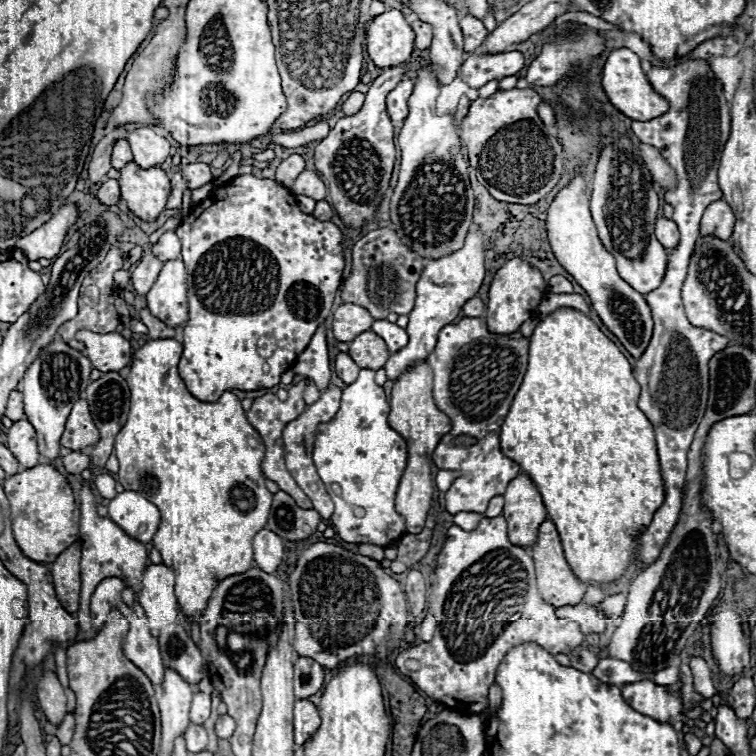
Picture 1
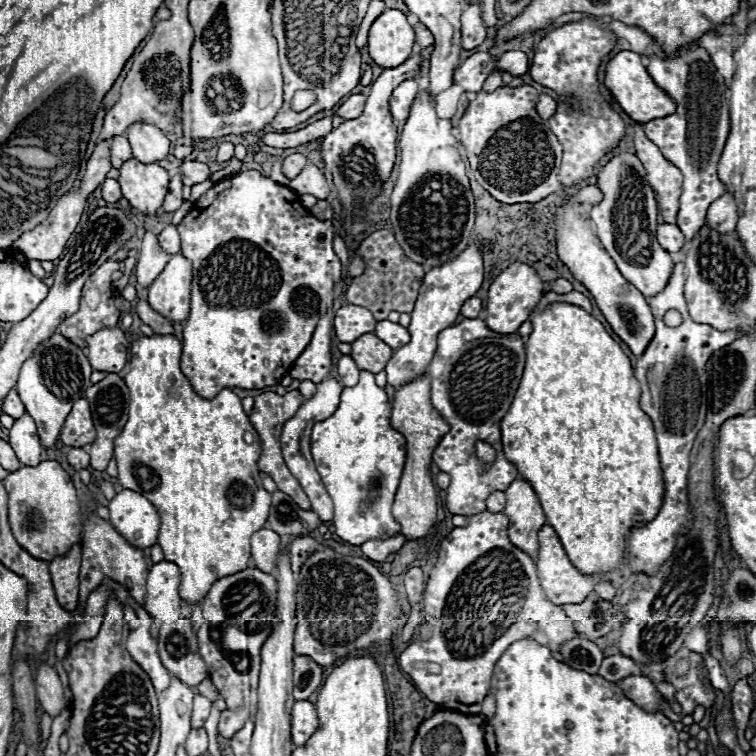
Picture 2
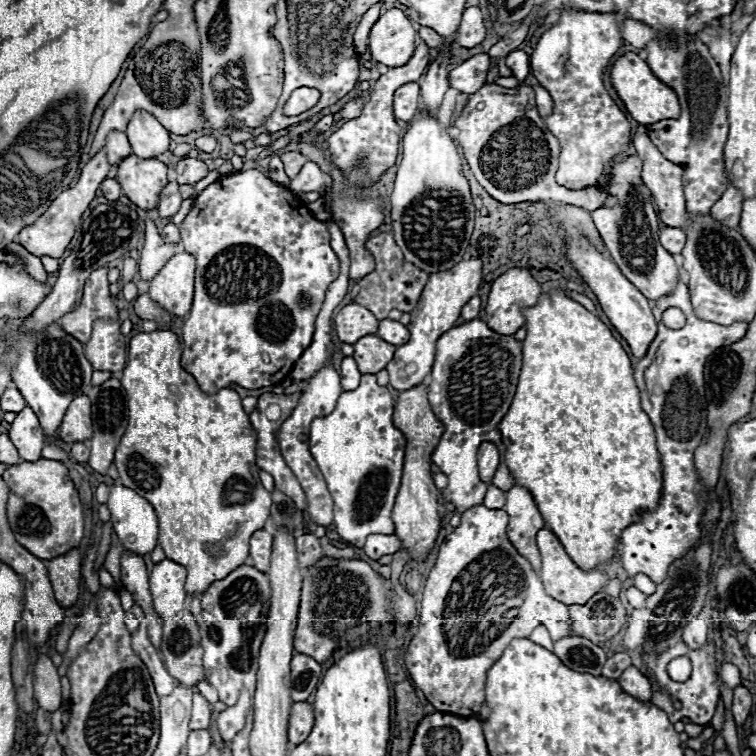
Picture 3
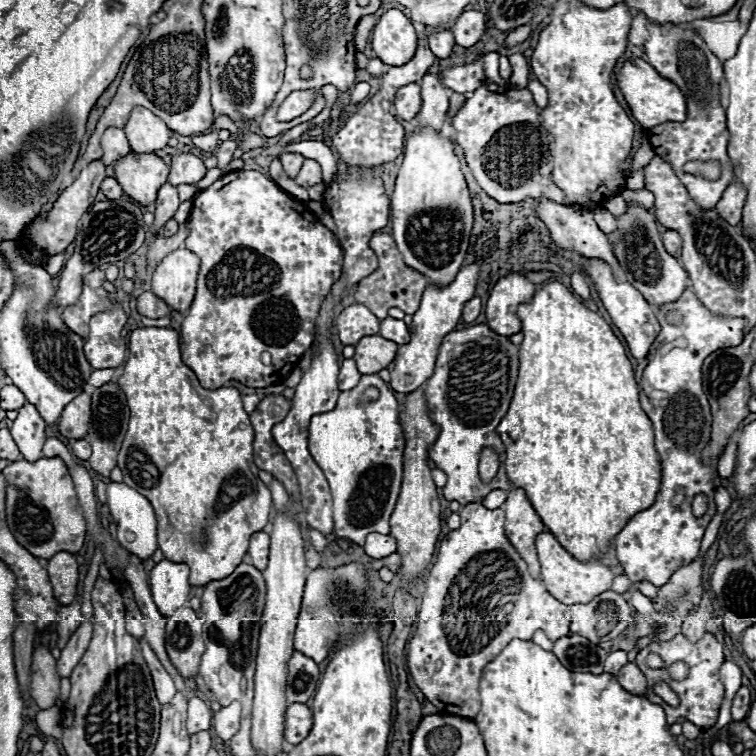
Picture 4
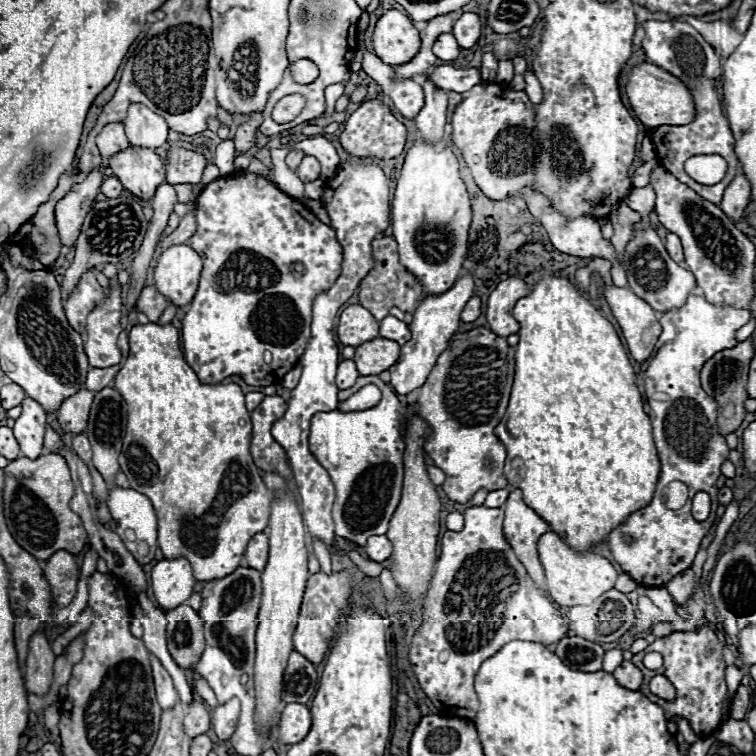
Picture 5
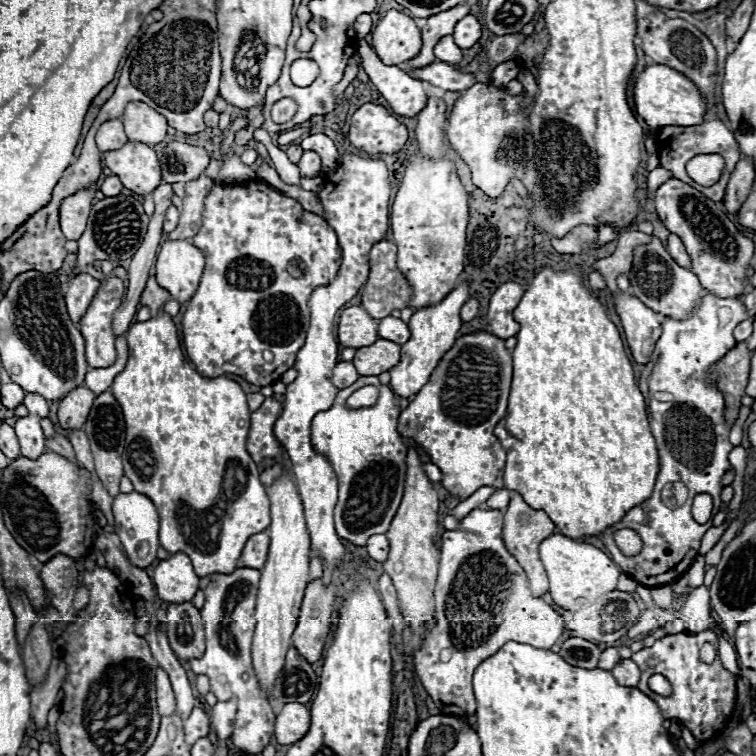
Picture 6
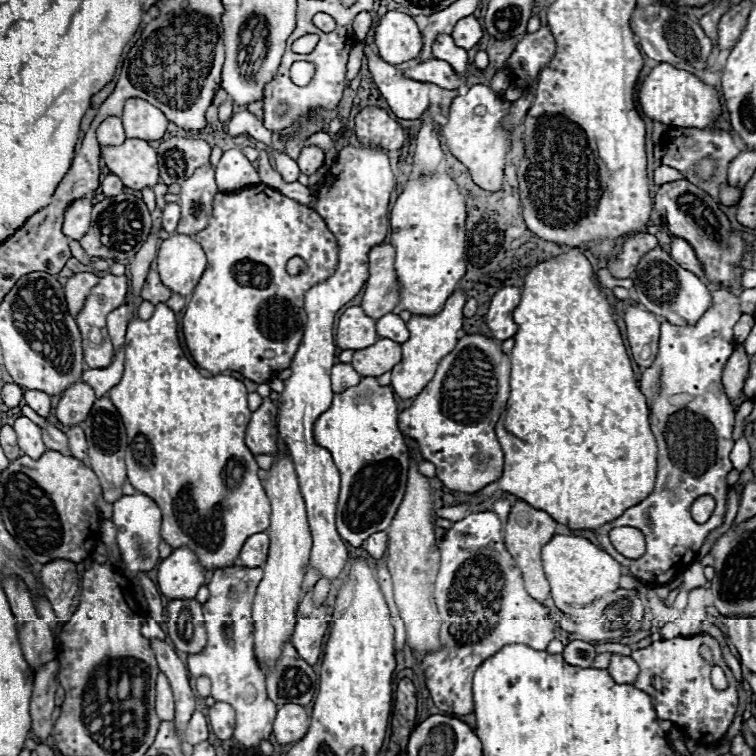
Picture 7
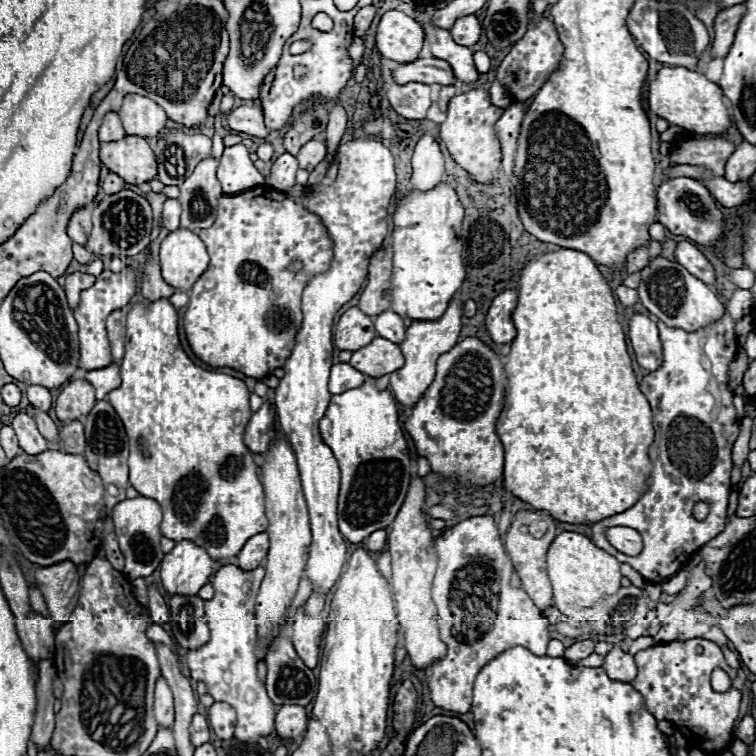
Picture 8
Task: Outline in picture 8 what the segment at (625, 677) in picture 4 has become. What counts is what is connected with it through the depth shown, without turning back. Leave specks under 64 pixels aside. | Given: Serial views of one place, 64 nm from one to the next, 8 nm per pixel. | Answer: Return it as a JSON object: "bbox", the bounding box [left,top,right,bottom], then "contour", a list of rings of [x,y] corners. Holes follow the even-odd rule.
{"bbox":[604,646,636,682],"contour":[[[614,646],[606,656],[604,656],[604,670],[612,680],[618,682],[630,682],[636,676],[636,664],[634,658],[626,652],[622,652],[618,646]]]}

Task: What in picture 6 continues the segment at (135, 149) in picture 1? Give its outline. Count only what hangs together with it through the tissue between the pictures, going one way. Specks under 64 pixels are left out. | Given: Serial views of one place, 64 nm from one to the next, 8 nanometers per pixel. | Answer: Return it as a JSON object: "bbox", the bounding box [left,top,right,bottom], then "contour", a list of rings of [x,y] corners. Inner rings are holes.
{"bbox":[122,102,166,146],"contour":[[[130,102],[122,116],[126,136],[130,142],[142,142],[148,146],[156,146],[166,138],[166,118],[146,106],[144,102]]]}

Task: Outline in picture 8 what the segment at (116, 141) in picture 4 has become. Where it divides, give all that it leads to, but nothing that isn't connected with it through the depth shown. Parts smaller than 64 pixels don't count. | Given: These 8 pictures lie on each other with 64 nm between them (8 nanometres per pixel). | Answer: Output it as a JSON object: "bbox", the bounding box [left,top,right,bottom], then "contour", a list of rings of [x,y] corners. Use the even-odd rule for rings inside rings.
{"bbox":[98,112,124,142],"contour":[[[108,112],[102,120],[102,126],[98,130],[98,136],[100,136],[100,142],[114,142],[114,140],[122,140],[124,134],[124,128],[122,128],[122,122],[120,122],[120,116],[114,114],[114,112]]]}

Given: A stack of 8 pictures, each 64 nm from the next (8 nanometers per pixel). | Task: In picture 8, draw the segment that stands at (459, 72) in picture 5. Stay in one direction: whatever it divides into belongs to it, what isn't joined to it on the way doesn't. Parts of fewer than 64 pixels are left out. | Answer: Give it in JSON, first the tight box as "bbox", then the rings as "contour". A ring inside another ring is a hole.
{"bbox":[394,58,456,86],"contour":[[[422,58],[408,64],[400,64],[394,70],[394,80],[398,84],[406,84],[406,82],[424,82],[424,84],[440,84],[440,86],[456,84],[450,64],[438,58]]]}

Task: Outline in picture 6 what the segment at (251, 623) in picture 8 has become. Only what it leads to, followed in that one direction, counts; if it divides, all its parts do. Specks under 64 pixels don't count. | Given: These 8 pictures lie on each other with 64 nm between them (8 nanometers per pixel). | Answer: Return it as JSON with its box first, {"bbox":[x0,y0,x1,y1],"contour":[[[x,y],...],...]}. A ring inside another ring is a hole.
{"bbox":[190,568,274,752],"contour":[[[236,568],[232,574],[214,574],[204,588],[206,600],[200,610],[206,630],[206,652],[198,660],[190,660],[194,674],[210,678],[210,690],[218,700],[238,698],[238,716],[232,742],[242,752],[262,752],[274,734],[274,712],[264,698],[256,674],[252,670],[252,636],[254,636],[254,604],[258,594],[260,570]]]}

